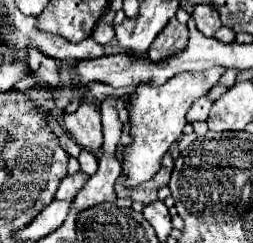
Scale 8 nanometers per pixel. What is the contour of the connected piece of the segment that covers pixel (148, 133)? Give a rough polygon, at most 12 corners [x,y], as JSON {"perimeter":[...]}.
{"perimeter":[[180,73],[130,95],[126,187],[152,179],[186,113],[224,73]]}

